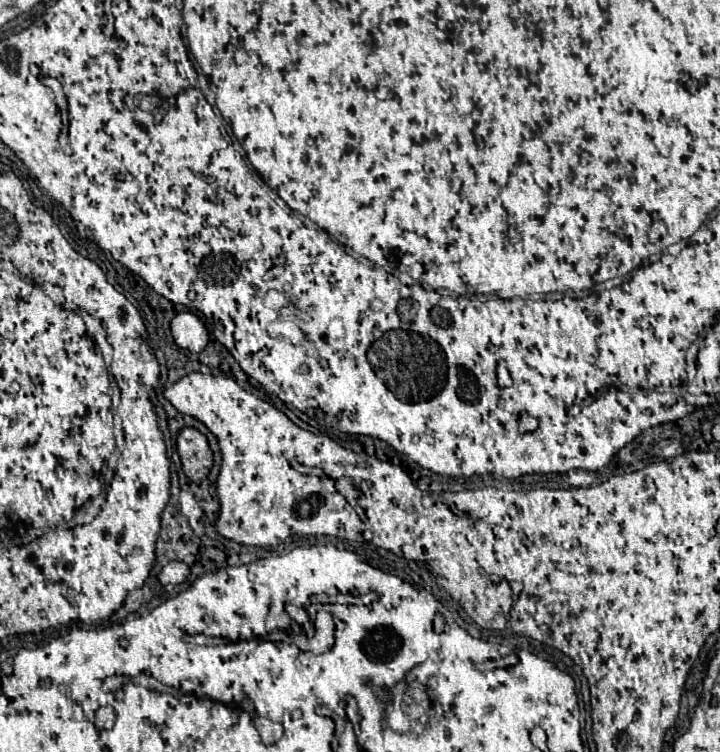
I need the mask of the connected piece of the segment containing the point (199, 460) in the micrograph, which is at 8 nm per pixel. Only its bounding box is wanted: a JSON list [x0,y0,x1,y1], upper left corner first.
[176,427,212,481]

